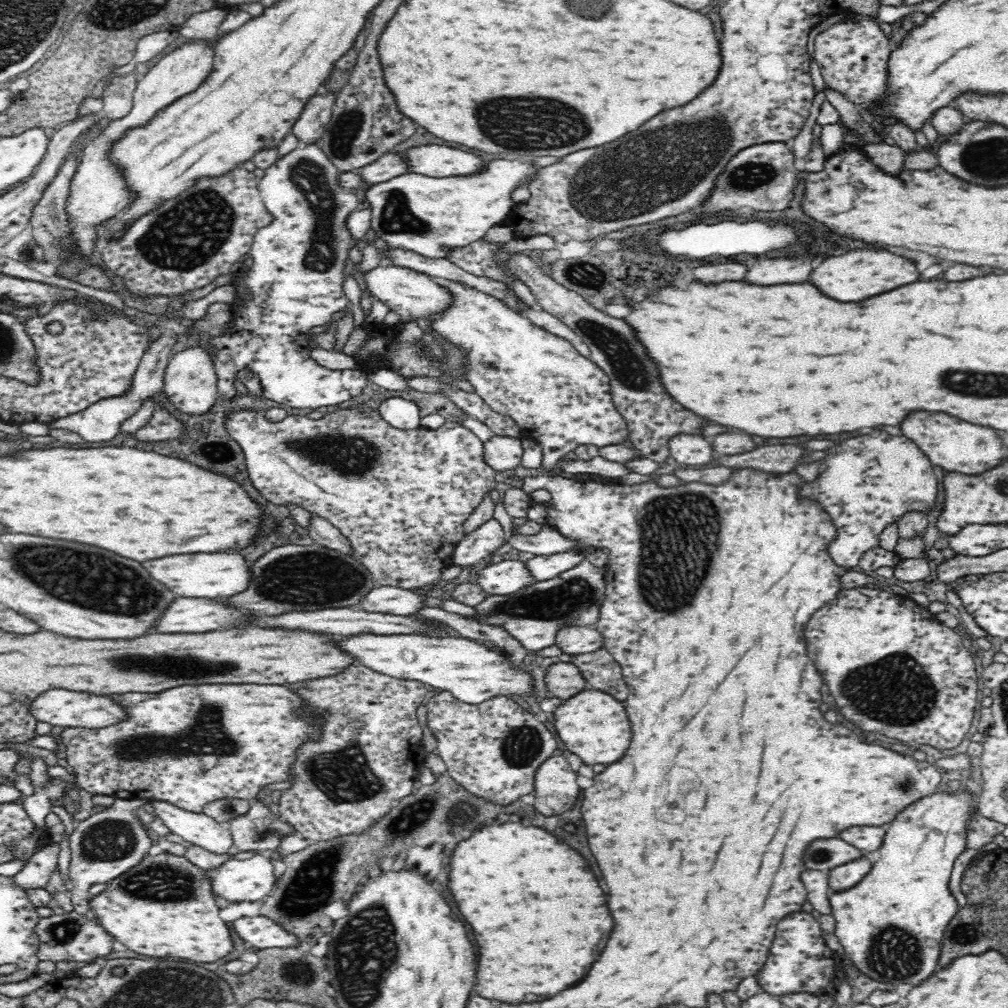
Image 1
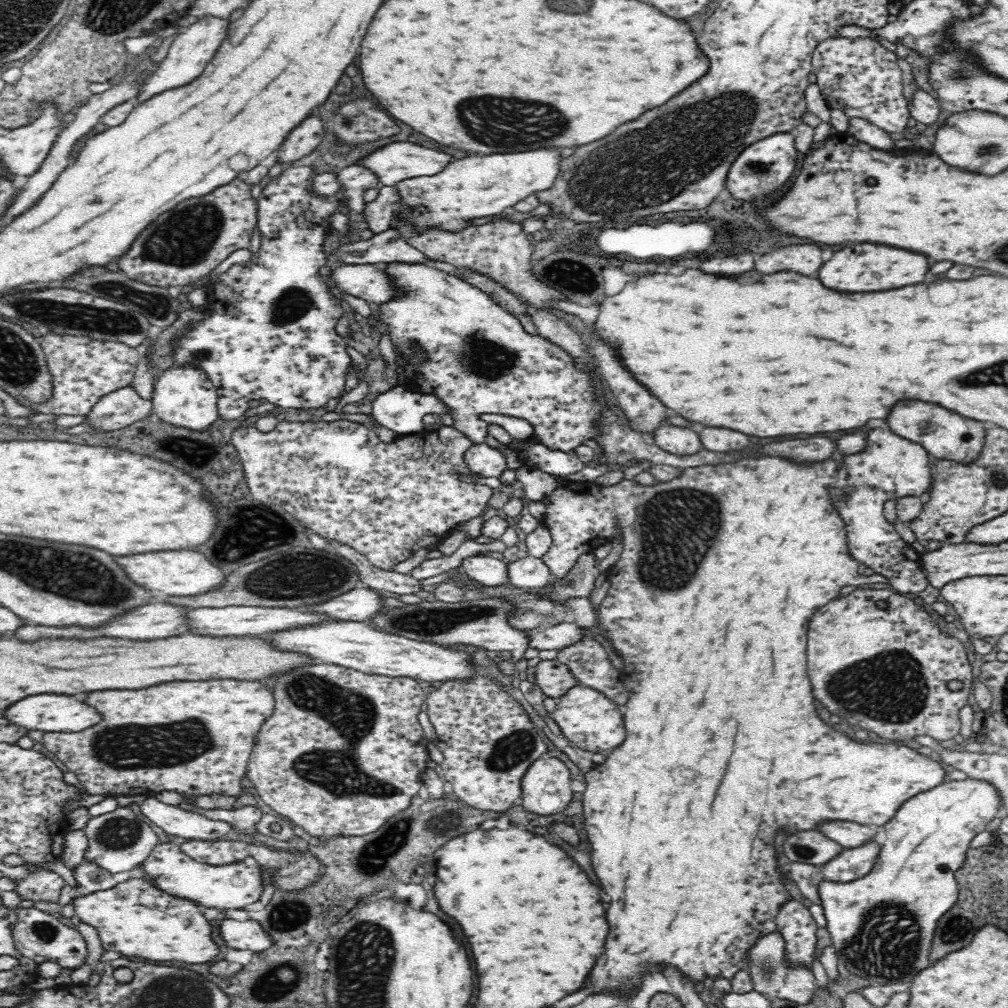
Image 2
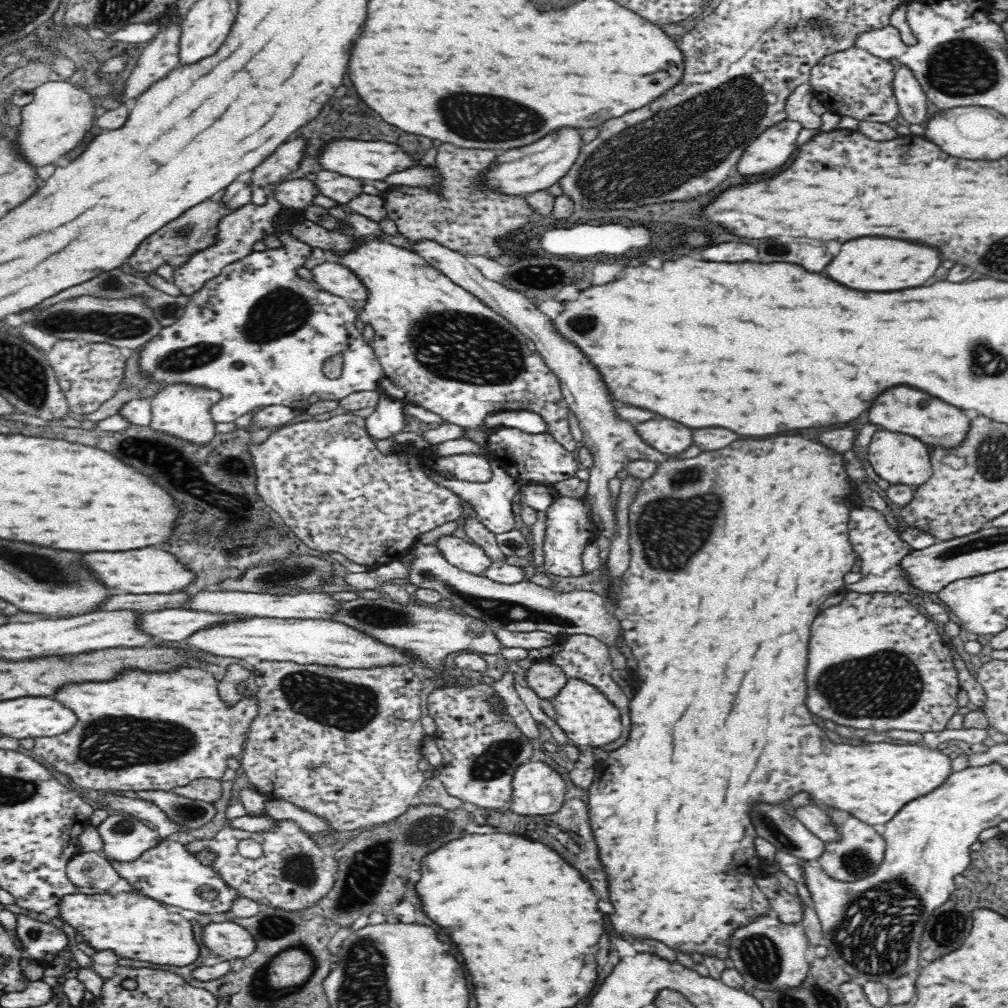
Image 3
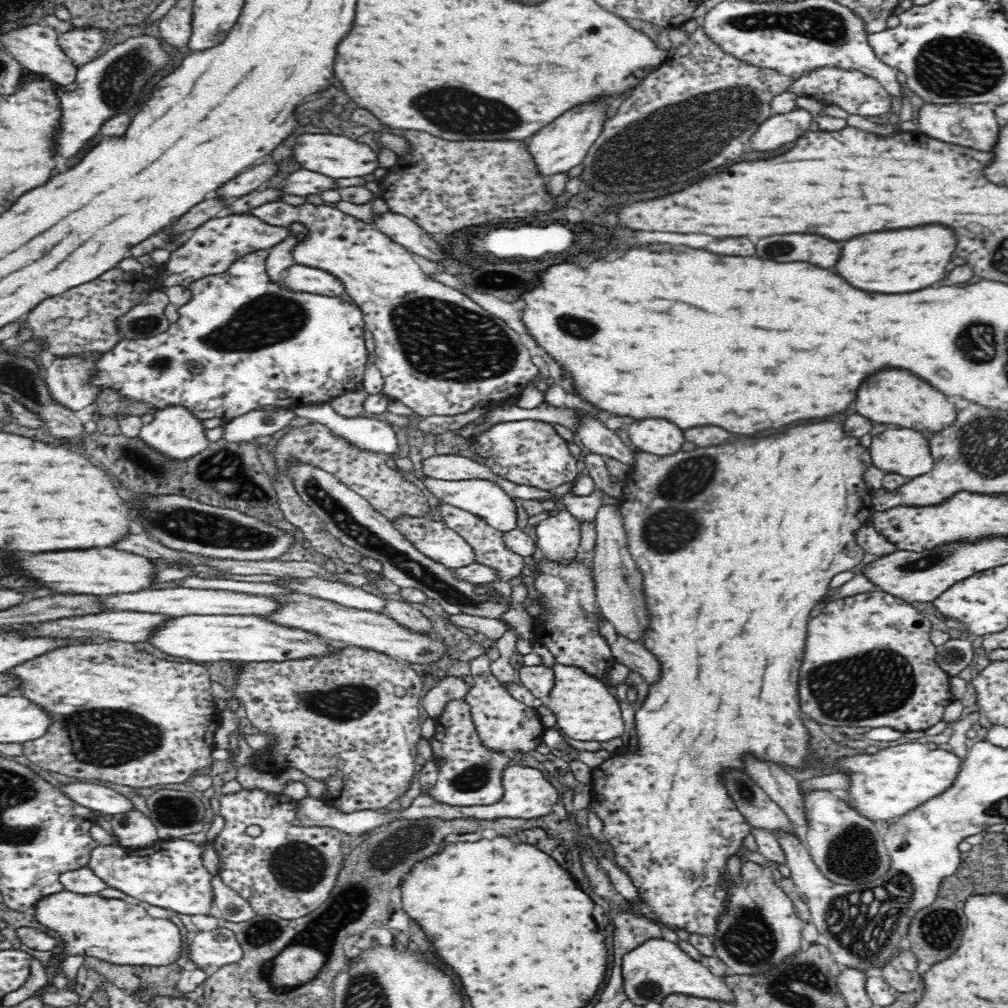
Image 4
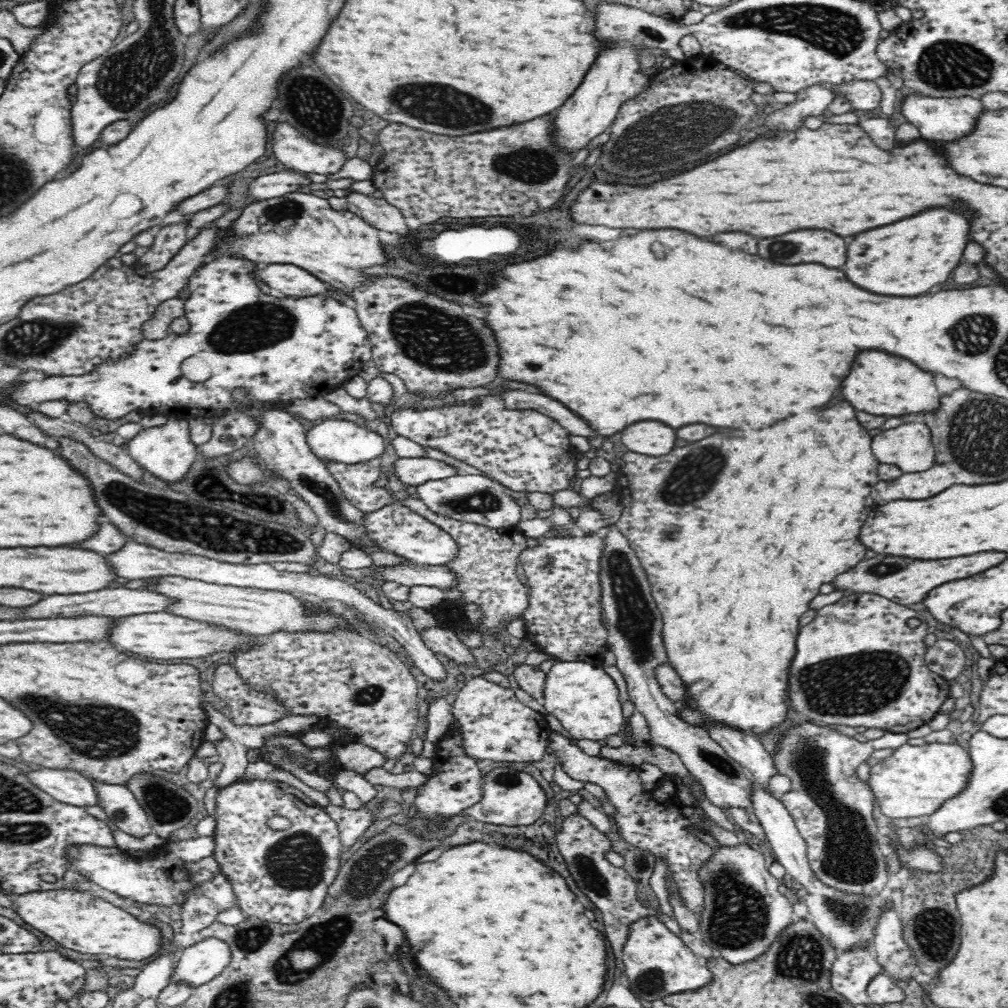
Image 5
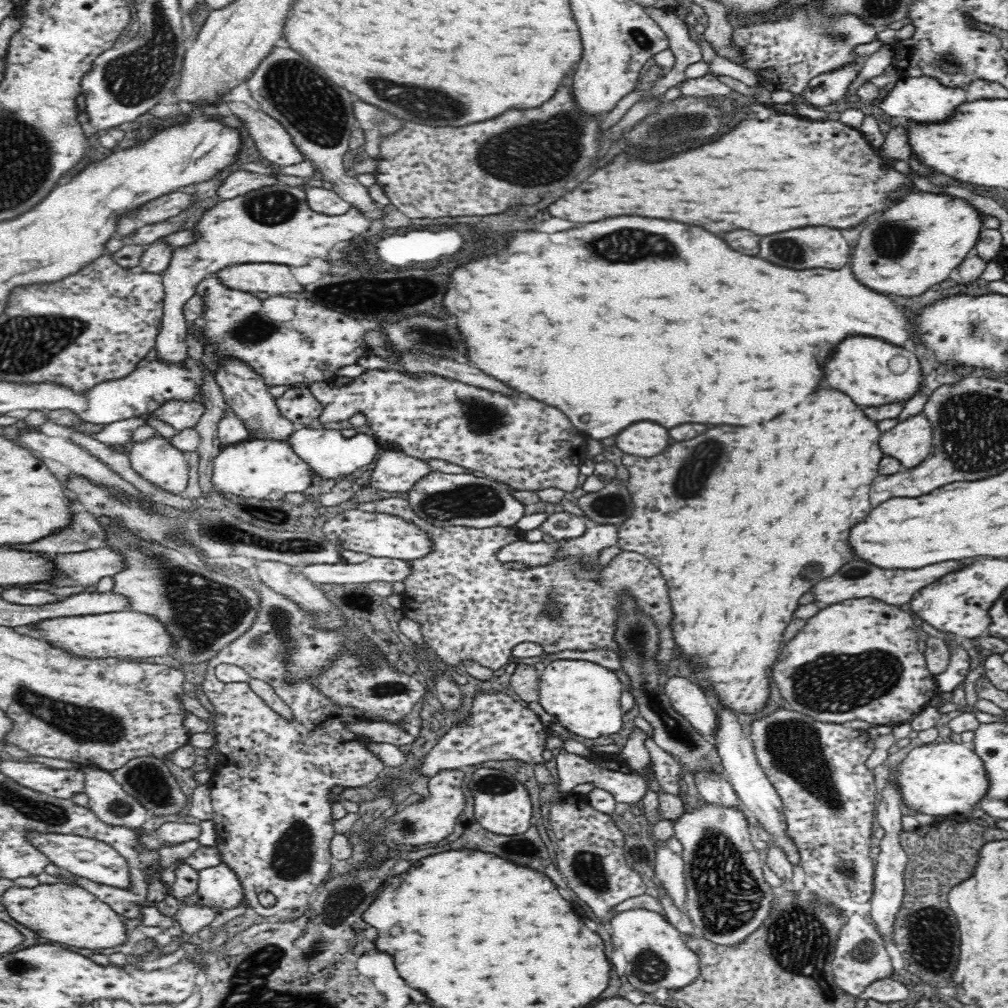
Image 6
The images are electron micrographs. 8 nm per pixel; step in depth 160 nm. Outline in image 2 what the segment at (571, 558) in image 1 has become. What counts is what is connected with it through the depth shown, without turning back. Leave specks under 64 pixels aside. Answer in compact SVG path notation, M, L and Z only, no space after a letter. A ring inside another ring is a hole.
M530 555L517 561L508 561L506 573L508 573L508 584L532 590L546 588L548 582L557 580L542 559Z

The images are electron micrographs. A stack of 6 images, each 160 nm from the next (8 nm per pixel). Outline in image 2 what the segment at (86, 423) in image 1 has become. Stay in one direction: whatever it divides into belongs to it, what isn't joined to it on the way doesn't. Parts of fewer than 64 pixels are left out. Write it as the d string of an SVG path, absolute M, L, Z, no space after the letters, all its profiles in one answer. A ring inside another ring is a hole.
M128 386L103 396L92 407L86 424L95 428L94 432L110 432L143 421L152 414L151 400L142 399Z

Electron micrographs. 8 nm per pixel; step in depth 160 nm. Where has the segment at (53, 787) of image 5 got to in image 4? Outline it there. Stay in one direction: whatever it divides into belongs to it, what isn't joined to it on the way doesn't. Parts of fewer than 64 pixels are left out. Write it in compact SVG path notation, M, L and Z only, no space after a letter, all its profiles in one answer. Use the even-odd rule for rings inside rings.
M72 782L56 787L59 792L72 799L76 804L89 808L106 815L123 814L134 808L132 798L125 797L119 791L114 792L106 786L100 784L88 784L88 782Z

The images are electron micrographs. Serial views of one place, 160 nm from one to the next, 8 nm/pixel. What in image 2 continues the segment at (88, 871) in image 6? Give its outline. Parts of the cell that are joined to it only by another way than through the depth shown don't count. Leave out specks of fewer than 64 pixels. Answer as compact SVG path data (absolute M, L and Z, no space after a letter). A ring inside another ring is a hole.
M175 842L158 843L147 860L140 865L144 879L169 896L186 899L201 907L218 910L242 909L258 901L263 894L262 875L253 856L239 863L212 866L196 862Z

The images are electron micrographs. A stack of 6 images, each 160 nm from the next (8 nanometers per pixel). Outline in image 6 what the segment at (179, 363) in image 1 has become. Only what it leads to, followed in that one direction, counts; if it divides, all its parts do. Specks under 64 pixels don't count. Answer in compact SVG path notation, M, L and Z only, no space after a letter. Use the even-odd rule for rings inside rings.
M156 435L134 443L128 455L132 469L152 485L177 495L187 487L189 462L185 452L172 447L166 437Z

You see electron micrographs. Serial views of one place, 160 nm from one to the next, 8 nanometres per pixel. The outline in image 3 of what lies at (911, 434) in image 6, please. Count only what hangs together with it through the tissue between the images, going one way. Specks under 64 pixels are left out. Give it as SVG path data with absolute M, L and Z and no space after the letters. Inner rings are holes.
M888 430L874 434L870 450L868 450L868 462L872 464L876 474L889 484L920 486L928 482L933 472L930 452L924 442L909 434L898 434L898 432L888 432Z

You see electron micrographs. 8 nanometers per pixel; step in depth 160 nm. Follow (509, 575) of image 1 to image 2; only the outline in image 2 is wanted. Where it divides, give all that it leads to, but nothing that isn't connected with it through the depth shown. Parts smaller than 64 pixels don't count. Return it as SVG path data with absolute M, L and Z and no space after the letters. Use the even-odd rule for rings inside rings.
M486 554L468 556L461 562L460 568L469 578L484 586L508 584L506 563Z

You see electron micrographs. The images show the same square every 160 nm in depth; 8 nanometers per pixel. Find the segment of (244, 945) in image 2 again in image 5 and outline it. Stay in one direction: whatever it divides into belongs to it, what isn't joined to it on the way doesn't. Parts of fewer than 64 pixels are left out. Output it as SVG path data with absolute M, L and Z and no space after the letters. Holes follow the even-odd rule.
M218 938L197 939L182 955L170 972L170 982L188 985L194 990L216 978L230 962L230 949Z

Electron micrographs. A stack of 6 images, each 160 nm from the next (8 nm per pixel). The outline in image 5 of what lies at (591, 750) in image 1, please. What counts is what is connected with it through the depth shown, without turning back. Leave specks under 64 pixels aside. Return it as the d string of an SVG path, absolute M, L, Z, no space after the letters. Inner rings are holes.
M556 660L544 678L543 698L543 706L558 718L573 740L604 740L624 730L626 718L618 699L618 686L602 666Z

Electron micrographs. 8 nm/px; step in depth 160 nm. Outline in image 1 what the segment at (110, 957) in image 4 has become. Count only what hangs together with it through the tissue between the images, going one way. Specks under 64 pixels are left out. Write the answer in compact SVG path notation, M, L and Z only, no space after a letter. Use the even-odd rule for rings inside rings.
M171 853L148 856L128 872L112 879L108 888L89 899L88 905L96 912L100 928L114 940L140 954L156 958L190 958L194 962L216 962L232 952L230 928L218 914L218 898L214 897L210 881L204 877L204 869L192 864L186 857Z

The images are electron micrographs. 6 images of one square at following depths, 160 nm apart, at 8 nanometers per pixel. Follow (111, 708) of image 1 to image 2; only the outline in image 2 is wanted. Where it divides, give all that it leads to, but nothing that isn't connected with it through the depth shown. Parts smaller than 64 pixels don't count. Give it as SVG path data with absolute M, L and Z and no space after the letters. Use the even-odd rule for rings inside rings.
M35 694L22 698L4 710L8 724L24 727L26 730L41 730L44 733L77 733L96 724L102 715L96 709L80 701L79 697L63 694Z

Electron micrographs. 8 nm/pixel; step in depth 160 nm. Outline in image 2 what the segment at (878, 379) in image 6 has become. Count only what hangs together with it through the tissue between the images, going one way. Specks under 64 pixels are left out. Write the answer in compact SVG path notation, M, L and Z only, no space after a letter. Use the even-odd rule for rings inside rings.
M912 400L912 402L896 402L892 414L886 418L890 430L902 438L921 444L932 458L942 460L957 460L958 462L972 462L982 452L984 444L984 424L964 418L952 410L944 410L942 406Z

